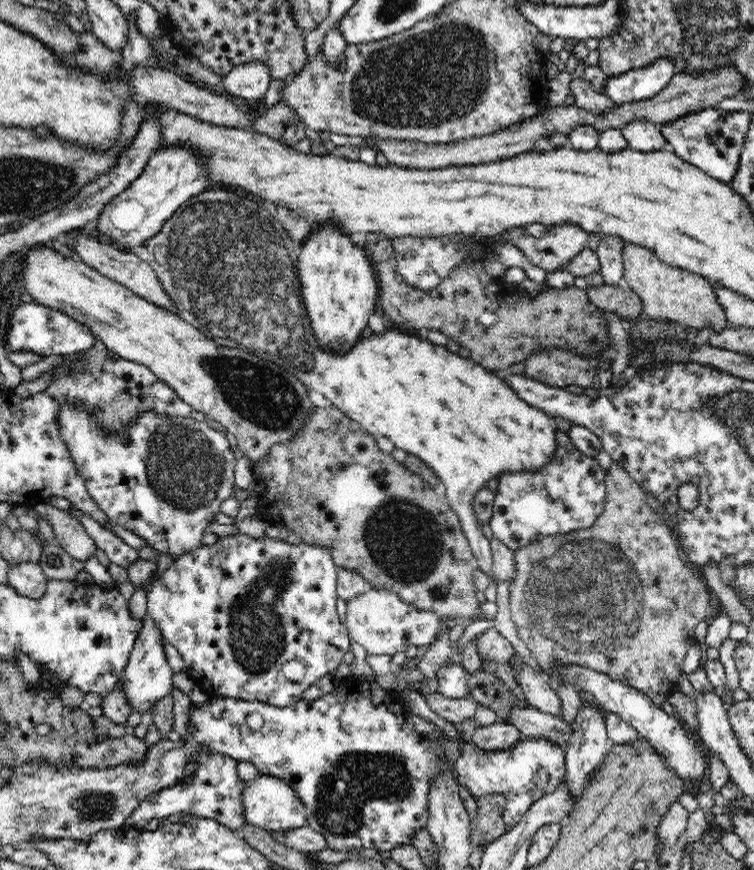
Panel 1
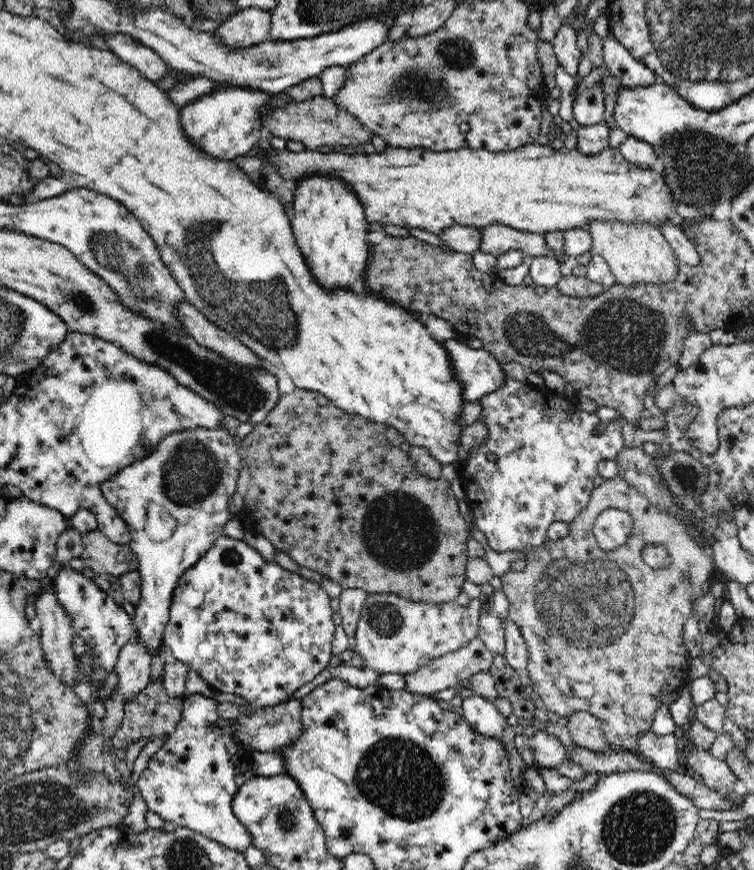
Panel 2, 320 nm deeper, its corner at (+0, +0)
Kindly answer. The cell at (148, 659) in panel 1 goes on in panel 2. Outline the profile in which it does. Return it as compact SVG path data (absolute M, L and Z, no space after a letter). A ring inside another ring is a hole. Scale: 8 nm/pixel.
M197 427L173 431L172 434L164 436L150 454L102 482L101 491L104 498L120 513L131 535L128 546L137 557L137 571L141 576L141 600L135 605L133 620L137 626L137 640L144 643L152 658L157 656L157 646L164 642L169 610L180 577L204 557L214 545L214 541L224 535L225 524L232 518L228 505L232 495L237 492L241 464L242 458L232 435L225 429Z

